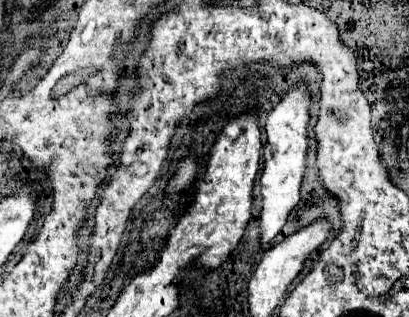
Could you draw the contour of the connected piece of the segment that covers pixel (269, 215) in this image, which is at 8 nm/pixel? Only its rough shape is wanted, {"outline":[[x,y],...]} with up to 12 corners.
{"outline":[[311,96],[269,112],[259,178],[261,246],[299,202]]}

